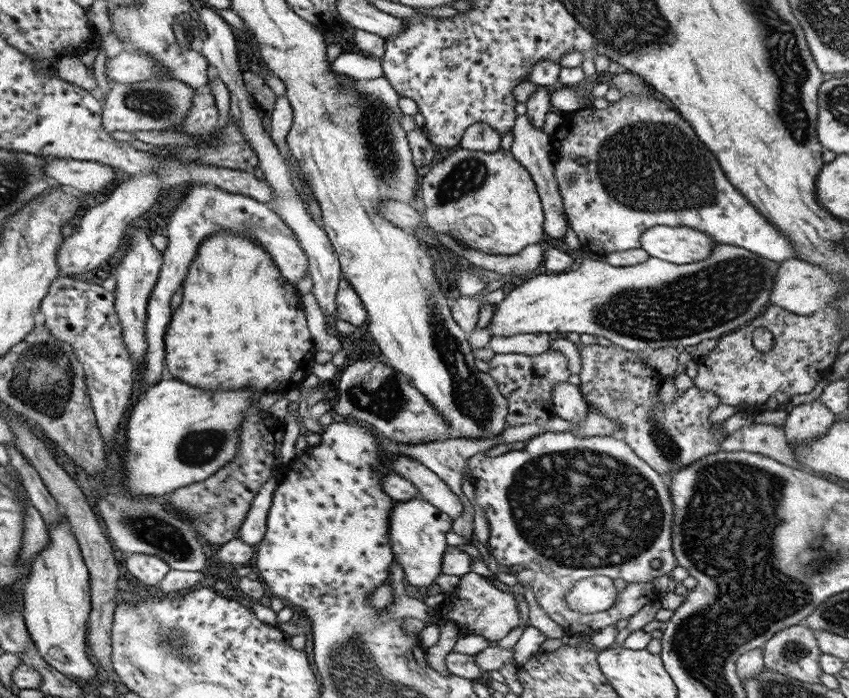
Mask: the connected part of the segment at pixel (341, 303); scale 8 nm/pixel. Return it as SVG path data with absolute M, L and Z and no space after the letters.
M340 276L334 299L339 320L345 320L355 327L359 327L365 322L366 312L360 298L342 276Z

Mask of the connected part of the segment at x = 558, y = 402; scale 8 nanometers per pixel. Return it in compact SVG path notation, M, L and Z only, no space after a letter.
M567 382L555 383L552 388L552 410L554 416L568 420L572 424L580 424L588 411L579 392L578 385Z

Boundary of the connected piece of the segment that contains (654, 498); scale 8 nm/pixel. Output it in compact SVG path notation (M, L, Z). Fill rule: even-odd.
M542 432L537 436L524 441L525 445L520 450L510 450L497 456L486 456L483 453L477 453L467 459L466 472L473 486L473 498L477 506L483 510L489 534L487 544L491 548L491 556L495 559L496 564L500 567L500 572L509 569L525 569L533 572L533 582L528 587L533 591L535 602L543 613L549 616L553 622L556 622L564 628L566 634L584 635L591 634L592 631L599 630L615 622L609 622L609 614L605 611L594 614L581 614L569 609L564 601L565 594L569 588L589 576L607 576L611 581L620 578L629 582L653 582L654 578L668 574L670 570L676 567L676 560L671 550L670 528L672 521L672 504L670 494L667 490L666 483L644 460L641 460L621 439L615 439L610 435L585 437L571 434L571 432Z

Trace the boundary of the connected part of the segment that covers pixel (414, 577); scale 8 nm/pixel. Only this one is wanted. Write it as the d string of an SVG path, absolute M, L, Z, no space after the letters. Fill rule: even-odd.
M419 497L395 501L388 515L388 539L392 555L403 570L405 580L417 588L431 585L440 573L442 556L448 547L445 534L451 529L450 516Z

